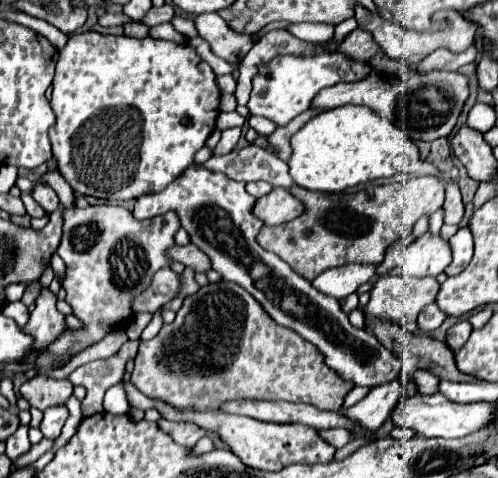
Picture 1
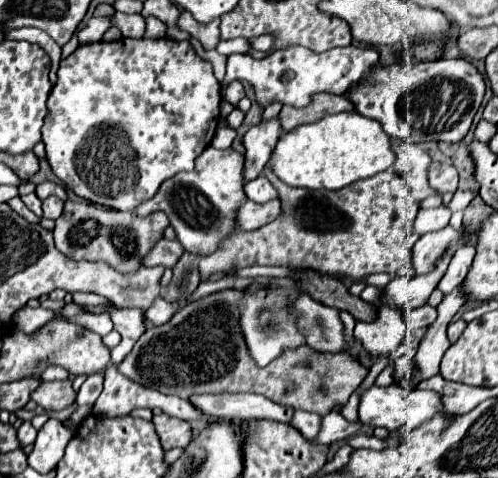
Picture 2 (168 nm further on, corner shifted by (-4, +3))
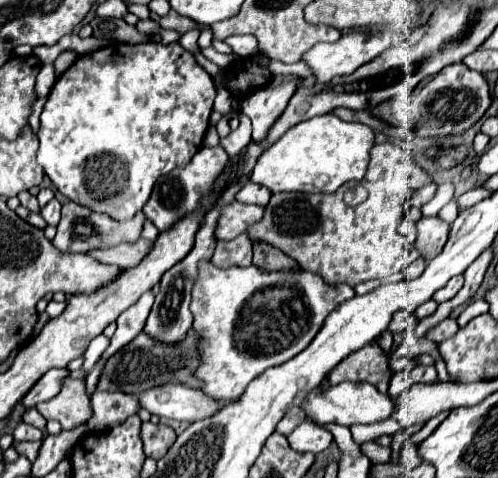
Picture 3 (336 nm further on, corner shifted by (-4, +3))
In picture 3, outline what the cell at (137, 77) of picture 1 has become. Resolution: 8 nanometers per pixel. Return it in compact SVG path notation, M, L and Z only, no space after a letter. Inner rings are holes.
M147 41L147 43L137 43L137 45L129 45L129 43L115 43L109 47L103 47L99 51L81 55L53 85L47 103L43 107L41 113L41 129L37 133L39 137L39 149L37 149L37 163L45 169L45 173L49 175L49 179L53 181L53 185L71 201L81 203L83 207L89 207L97 213L107 213L113 219L131 219L137 211L143 209L143 205L149 201L149 195L153 191L155 181L165 175L171 173L175 167L185 167L193 155L201 149L205 131L209 127L209 115L213 111L213 101L215 101L215 85L211 75L195 61L193 53L185 51L179 43L155 43L155 41Z

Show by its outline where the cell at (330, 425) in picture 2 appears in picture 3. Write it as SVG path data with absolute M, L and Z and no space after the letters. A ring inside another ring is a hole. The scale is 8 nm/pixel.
M305 421L301 423L301 427L297 427L297 431L293 431L289 437L289 445L295 449L295 451L311 451L311 453L321 453L325 451L331 441L333 441L333 435L329 431L325 431L323 427L311 423L311 421Z

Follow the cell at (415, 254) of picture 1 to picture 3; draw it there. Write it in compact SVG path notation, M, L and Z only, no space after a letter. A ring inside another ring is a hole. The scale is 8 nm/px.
M423 217L417 221L417 241L415 247L421 257L429 263L435 255L441 253L449 235L449 225L439 217Z

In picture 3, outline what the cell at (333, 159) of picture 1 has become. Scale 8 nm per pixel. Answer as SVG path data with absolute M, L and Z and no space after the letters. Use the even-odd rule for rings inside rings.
M331 113L313 117L291 127L261 153L251 173L251 181L269 187L271 193L333 193L343 183L361 181L365 177L373 145L375 133L363 123L347 123Z

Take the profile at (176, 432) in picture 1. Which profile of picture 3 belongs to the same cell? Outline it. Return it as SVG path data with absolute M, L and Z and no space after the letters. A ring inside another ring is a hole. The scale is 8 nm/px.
M147 421L141 427L141 439L145 443L145 453L149 457L161 459L171 449L173 441L177 439L177 433L169 425L163 425L163 423L153 425L151 421Z

